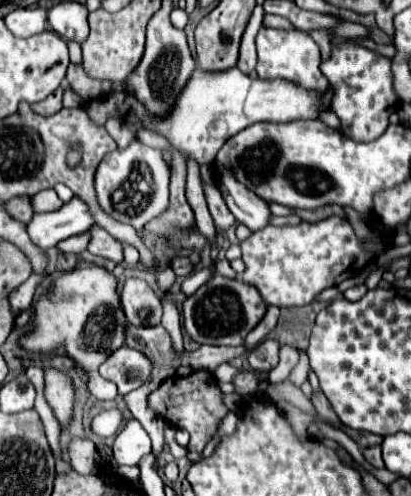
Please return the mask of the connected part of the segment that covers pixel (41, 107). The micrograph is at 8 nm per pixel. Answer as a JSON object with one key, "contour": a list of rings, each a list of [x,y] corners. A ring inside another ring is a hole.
{"contour":[[[57,88],[49,98],[37,102],[37,104],[31,104],[33,106],[33,112],[41,114],[41,116],[51,116],[51,114],[57,114],[63,104],[61,104],[61,96],[63,96],[63,88]]]}

